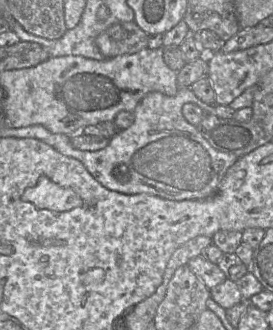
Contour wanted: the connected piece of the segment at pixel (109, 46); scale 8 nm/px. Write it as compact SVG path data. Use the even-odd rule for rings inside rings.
M122 22L110 26L99 34L95 43L106 58L137 53L148 48L149 35L133 22Z

